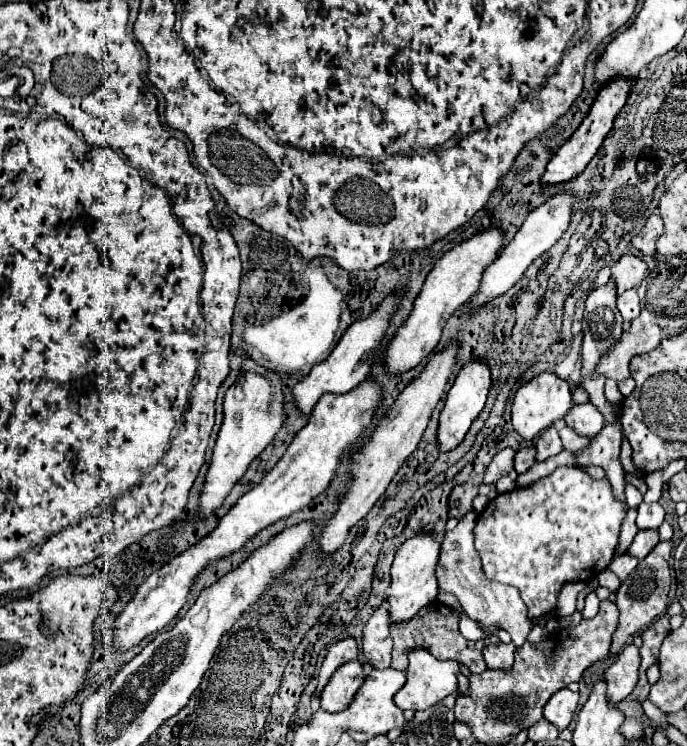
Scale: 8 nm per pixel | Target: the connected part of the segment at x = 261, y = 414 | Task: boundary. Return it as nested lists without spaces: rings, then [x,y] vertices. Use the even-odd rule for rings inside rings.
[[[255,360],[245,362],[241,378],[233,386],[229,386],[223,398],[223,424],[221,424],[219,438],[213,450],[211,466],[207,472],[207,482],[199,498],[203,516],[211,514],[215,508],[221,506],[225,496],[231,492],[233,482],[241,478],[241,474],[247,470],[251,460],[265,450],[265,446],[275,438],[281,426],[283,426],[281,376],[273,370],[259,366]]]

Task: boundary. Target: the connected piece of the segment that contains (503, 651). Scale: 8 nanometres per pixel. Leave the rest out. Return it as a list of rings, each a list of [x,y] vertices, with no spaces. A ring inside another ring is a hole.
[[[503,642],[501,644],[491,644],[483,650],[483,658],[485,658],[489,670],[511,670],[513,656],[515,656],[513,642],[509,642],[509,644],[503,644]]]

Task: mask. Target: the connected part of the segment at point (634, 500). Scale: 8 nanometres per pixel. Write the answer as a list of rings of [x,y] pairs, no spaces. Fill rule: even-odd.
[[[625,484],[625,500],[629,504],[629,508],[637,508],[643,502],[643,494],[633,486],[633,484]]]

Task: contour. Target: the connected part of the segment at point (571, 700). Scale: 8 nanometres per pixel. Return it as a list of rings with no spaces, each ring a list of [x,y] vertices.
[[[561,688],[545,704],[543,716],[551,724],[555,724],[559,730],[563,730],[573,720],[573,714],[577,710],[577,702],[579,702],[579,694],[577,692],[571,692],[569,688]]]

